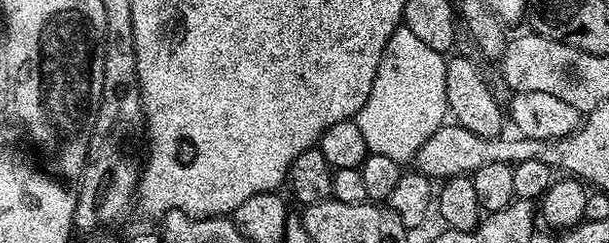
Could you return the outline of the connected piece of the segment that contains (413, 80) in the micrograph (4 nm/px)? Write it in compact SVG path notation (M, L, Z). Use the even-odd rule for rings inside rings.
M399 27L388 39L380 55L380 67L376 67L376 79L372 91L357 115L358 126L364 134L366 148L376 155L385 155L387 159L396 159L399 163L413 162L420 147L447 120L446 107L446 62L443 54L432 51L417 35L412 35L404 27Z

